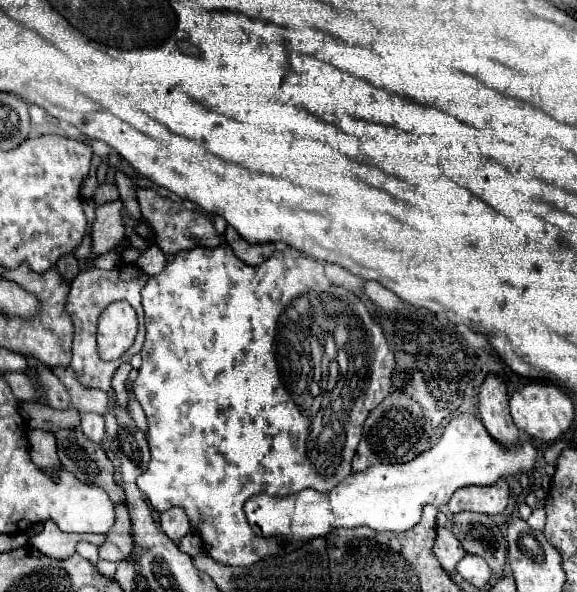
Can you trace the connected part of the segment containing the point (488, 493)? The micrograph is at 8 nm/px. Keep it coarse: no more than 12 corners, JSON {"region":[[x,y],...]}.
{"region":[[508,483],[470,485],[448,501],[452,513],[498,515],[508,505]]}

